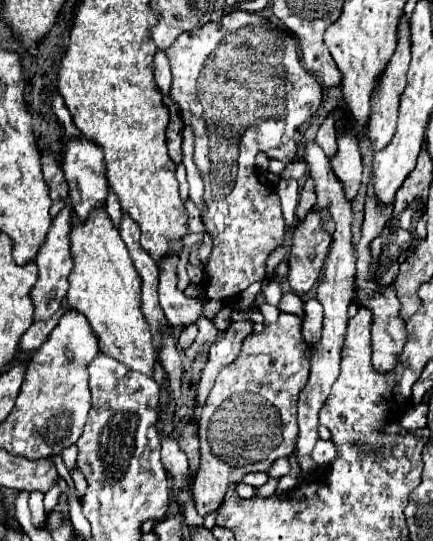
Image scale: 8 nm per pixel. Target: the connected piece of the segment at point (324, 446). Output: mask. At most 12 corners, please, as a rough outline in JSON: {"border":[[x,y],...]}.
{"border":[[318,441],[310,457],[316,465],[328,465],[334,459],[330,441]]}

